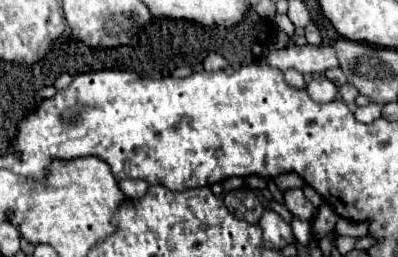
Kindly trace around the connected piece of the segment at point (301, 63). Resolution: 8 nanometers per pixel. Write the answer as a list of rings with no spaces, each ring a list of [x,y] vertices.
[[[311,44],[275,50],[265,58],[265,62],[275,68],[281,68],[283,72],[289,68],[295,68],[301,74],[325,72],[339,64],[333,46],[311,46]]]

